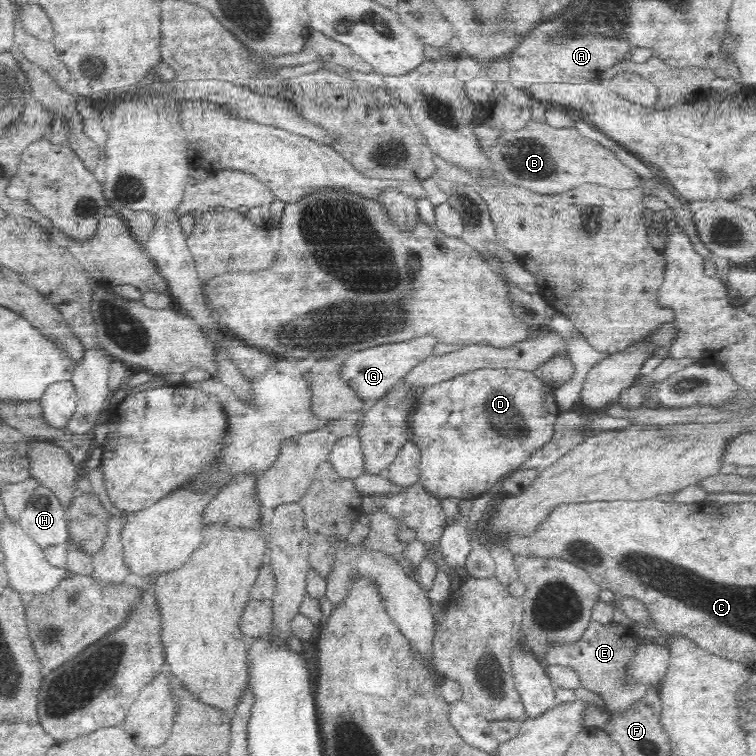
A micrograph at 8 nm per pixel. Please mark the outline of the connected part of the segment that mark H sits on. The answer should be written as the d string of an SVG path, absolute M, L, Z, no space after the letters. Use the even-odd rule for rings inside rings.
M41 484L34 490L18 521L22 530L41 549L48 548L68 541L65 510L54 492Z

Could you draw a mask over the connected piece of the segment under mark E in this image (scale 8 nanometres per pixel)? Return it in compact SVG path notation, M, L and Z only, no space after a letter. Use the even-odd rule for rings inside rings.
M590 621L580 640L573 643L552 643L544 657L545 665L573 668L581 680L581 685L603 698L606 712L623 713L640 700L649 687L632 677L624 677L624 670L628 669L628 664L637 654L636 638L632 626L615 622L602 624Z

